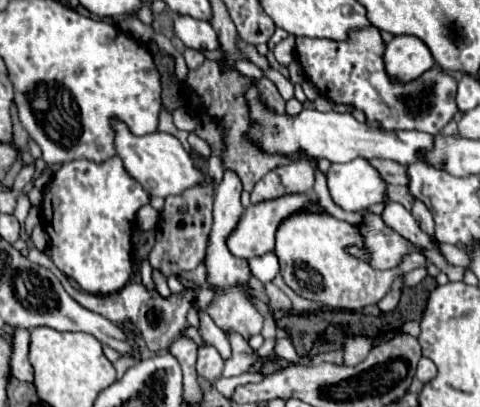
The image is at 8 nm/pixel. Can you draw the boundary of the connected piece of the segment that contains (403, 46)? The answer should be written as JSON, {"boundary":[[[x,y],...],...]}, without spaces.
{"boundary":[[[395,36],[385,48],[385,68],[391,78],[409,82],[419,78],[435,64],[431,50],[417,36]]]}

